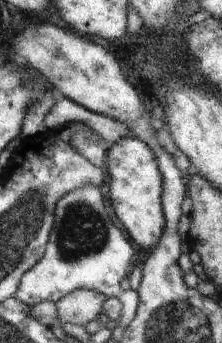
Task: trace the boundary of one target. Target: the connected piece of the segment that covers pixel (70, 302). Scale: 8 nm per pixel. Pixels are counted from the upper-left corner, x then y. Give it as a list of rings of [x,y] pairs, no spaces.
[[[75,290],[56,303],[57,316],[61,322],[85,327],[91,320],[97,320],[105,300],[99,292]]]

